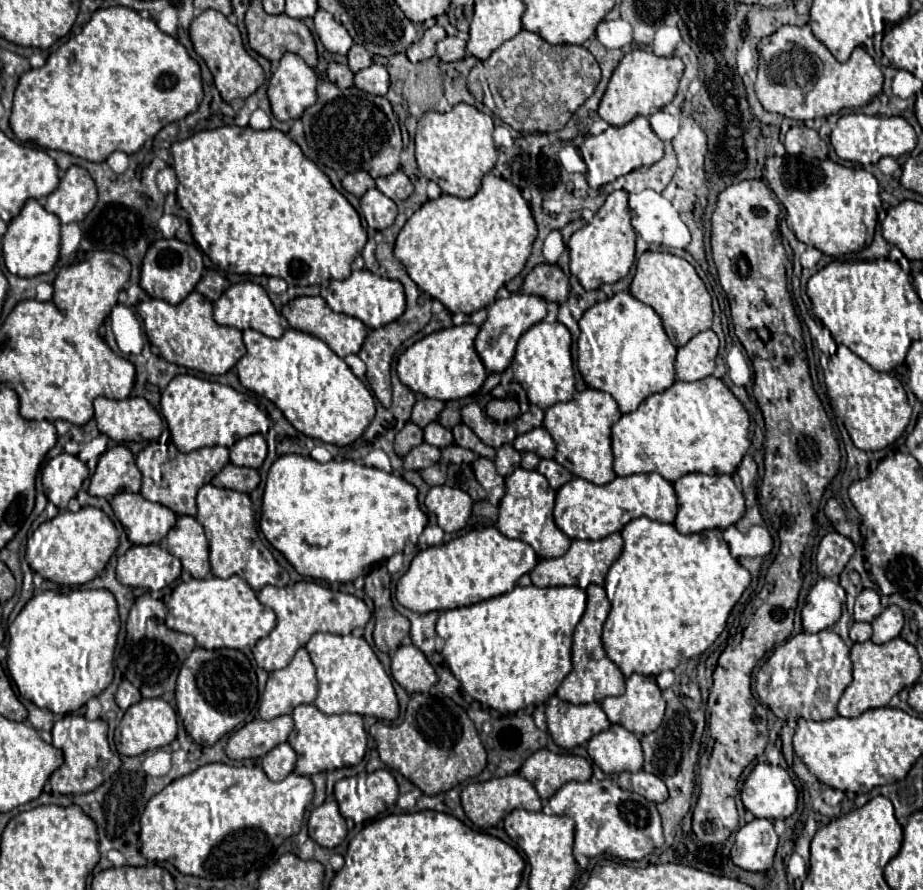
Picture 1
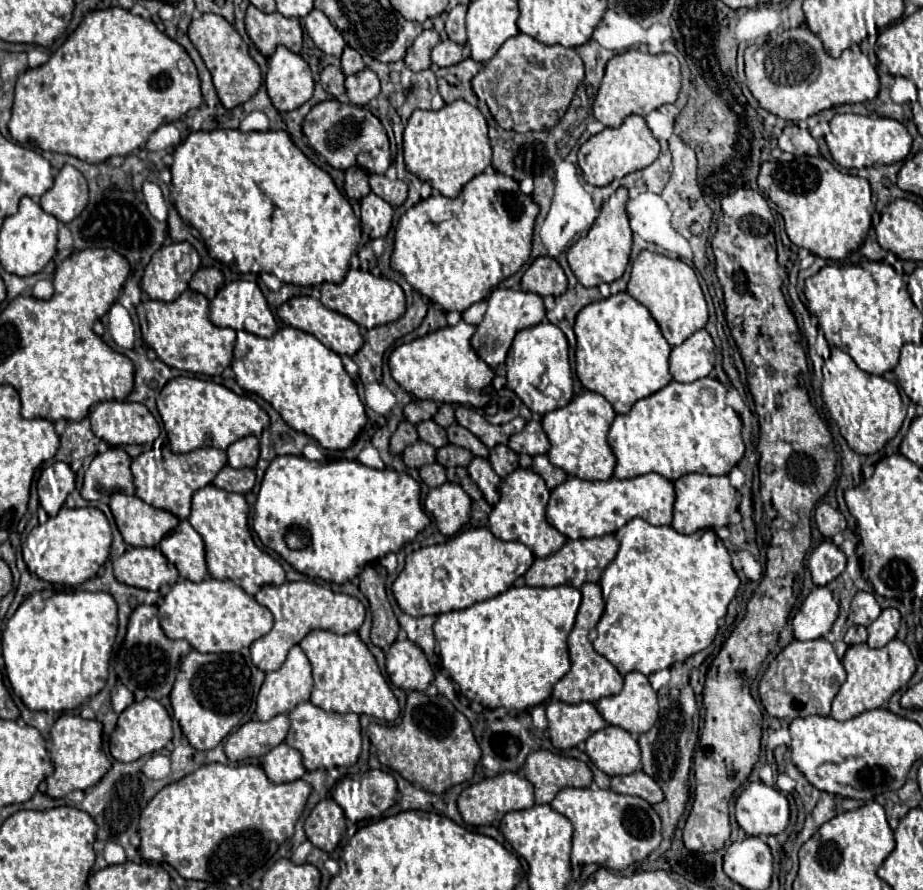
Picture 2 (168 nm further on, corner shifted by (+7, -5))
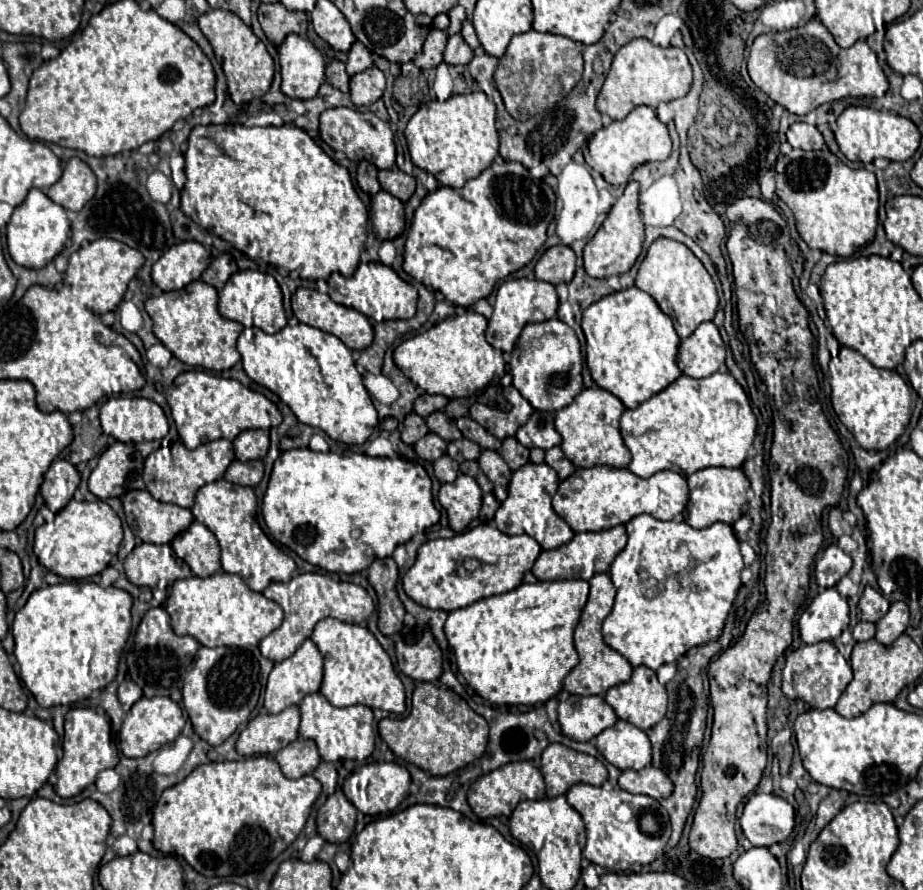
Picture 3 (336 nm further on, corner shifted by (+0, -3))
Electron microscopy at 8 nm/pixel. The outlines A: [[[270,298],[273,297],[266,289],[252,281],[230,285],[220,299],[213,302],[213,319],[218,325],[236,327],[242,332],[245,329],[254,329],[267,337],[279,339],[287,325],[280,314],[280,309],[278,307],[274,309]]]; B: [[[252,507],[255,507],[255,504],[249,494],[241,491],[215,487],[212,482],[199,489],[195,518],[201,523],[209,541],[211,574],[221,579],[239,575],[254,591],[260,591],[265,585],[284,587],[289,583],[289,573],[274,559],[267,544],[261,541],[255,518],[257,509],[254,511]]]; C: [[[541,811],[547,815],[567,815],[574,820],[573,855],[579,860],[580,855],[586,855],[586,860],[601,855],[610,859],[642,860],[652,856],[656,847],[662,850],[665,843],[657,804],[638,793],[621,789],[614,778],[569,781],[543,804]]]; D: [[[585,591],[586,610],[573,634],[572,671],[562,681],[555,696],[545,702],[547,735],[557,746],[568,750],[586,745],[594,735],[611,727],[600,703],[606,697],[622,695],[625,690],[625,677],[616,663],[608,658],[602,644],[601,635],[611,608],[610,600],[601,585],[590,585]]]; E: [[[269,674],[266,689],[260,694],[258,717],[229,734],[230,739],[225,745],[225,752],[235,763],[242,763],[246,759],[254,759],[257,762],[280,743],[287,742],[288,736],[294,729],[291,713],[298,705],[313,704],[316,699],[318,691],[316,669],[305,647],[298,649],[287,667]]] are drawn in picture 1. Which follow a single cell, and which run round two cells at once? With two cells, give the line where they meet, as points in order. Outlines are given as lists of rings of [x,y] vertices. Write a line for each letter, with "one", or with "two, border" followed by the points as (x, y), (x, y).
A: one
B: one
C: one
D: two, border (555, 696), (573, 704), (585, 702), (597, 702), (599, 704)
E: two, border (290, 714), (280, 714), (277, 717), (268, 719), (258, 717)

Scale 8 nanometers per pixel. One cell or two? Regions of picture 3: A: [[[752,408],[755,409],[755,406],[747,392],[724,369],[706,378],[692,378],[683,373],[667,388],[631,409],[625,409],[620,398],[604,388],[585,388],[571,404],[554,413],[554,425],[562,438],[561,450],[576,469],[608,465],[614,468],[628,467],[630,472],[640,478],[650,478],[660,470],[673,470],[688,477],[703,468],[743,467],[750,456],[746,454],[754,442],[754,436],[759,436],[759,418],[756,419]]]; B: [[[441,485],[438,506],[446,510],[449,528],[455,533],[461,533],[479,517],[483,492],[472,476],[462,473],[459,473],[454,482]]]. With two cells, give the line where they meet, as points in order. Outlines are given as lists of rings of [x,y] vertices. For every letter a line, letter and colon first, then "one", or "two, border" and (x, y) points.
A: two, border (625, 409), (619, 418), (619, 428), (623, 443), (631, 456), (628, 466)
B: one

